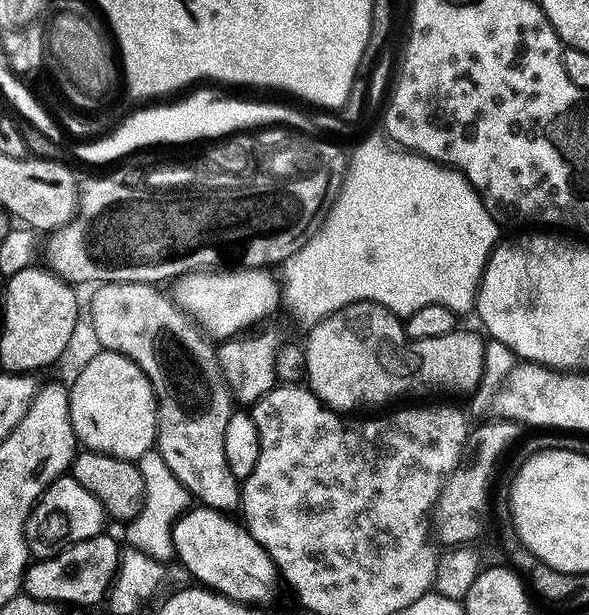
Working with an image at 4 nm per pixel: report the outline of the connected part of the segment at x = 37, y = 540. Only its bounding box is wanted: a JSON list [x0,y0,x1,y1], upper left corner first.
[25,476,107,560]

